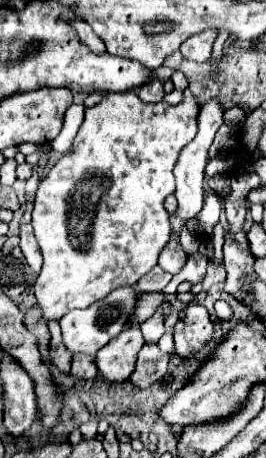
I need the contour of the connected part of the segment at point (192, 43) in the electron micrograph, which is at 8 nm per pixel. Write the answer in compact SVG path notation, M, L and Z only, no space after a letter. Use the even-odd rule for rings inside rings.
M204 30L200 34L194 34L182 42L180 52L184 54L186 60L206 62L212 56L212 44L214 44L216 36L218 36L218 30Z

